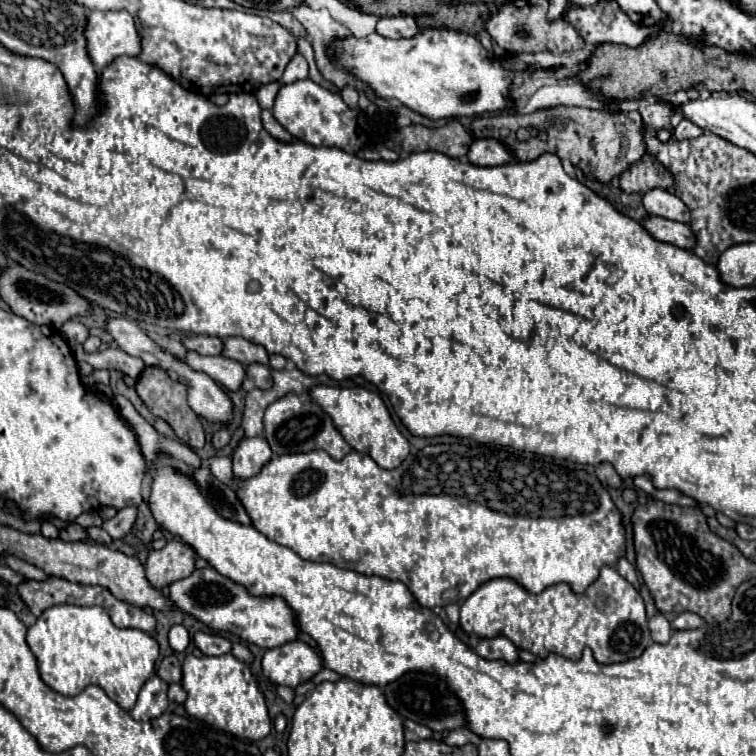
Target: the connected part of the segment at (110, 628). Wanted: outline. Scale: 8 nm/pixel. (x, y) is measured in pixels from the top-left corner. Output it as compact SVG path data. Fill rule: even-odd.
M56 605L44 611L36 623L28 629L26 643L38 659L38 669L42 681L60 695L78 695L88 685L98 685L106 695L116 701L122 709L132 709L140 687L154 675L154 665L158 659L158 643L140 629L118 629L102 607L78 607L78 605Z

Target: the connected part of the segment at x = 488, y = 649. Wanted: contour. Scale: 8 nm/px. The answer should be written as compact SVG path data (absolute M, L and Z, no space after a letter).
M484 637L478 641L474 651L484 659L504 659L508 663L518 661L518 649L506 637Z

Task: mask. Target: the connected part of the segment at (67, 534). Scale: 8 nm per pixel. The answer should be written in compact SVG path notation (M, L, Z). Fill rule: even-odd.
M68 525L68 529L60 531L60 539L64 539L64 541L88 541L88 531L80 525Z

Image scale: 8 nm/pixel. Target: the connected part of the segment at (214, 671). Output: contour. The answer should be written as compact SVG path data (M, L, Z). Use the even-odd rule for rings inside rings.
M232 653L200 659L186 655L182 671L182 687L188 693L184 709L188 711L188 715L250 741L264 739L270 733L272 721L264 695L258 691L256 679L252 677L252 671L244 661L236 659Z

